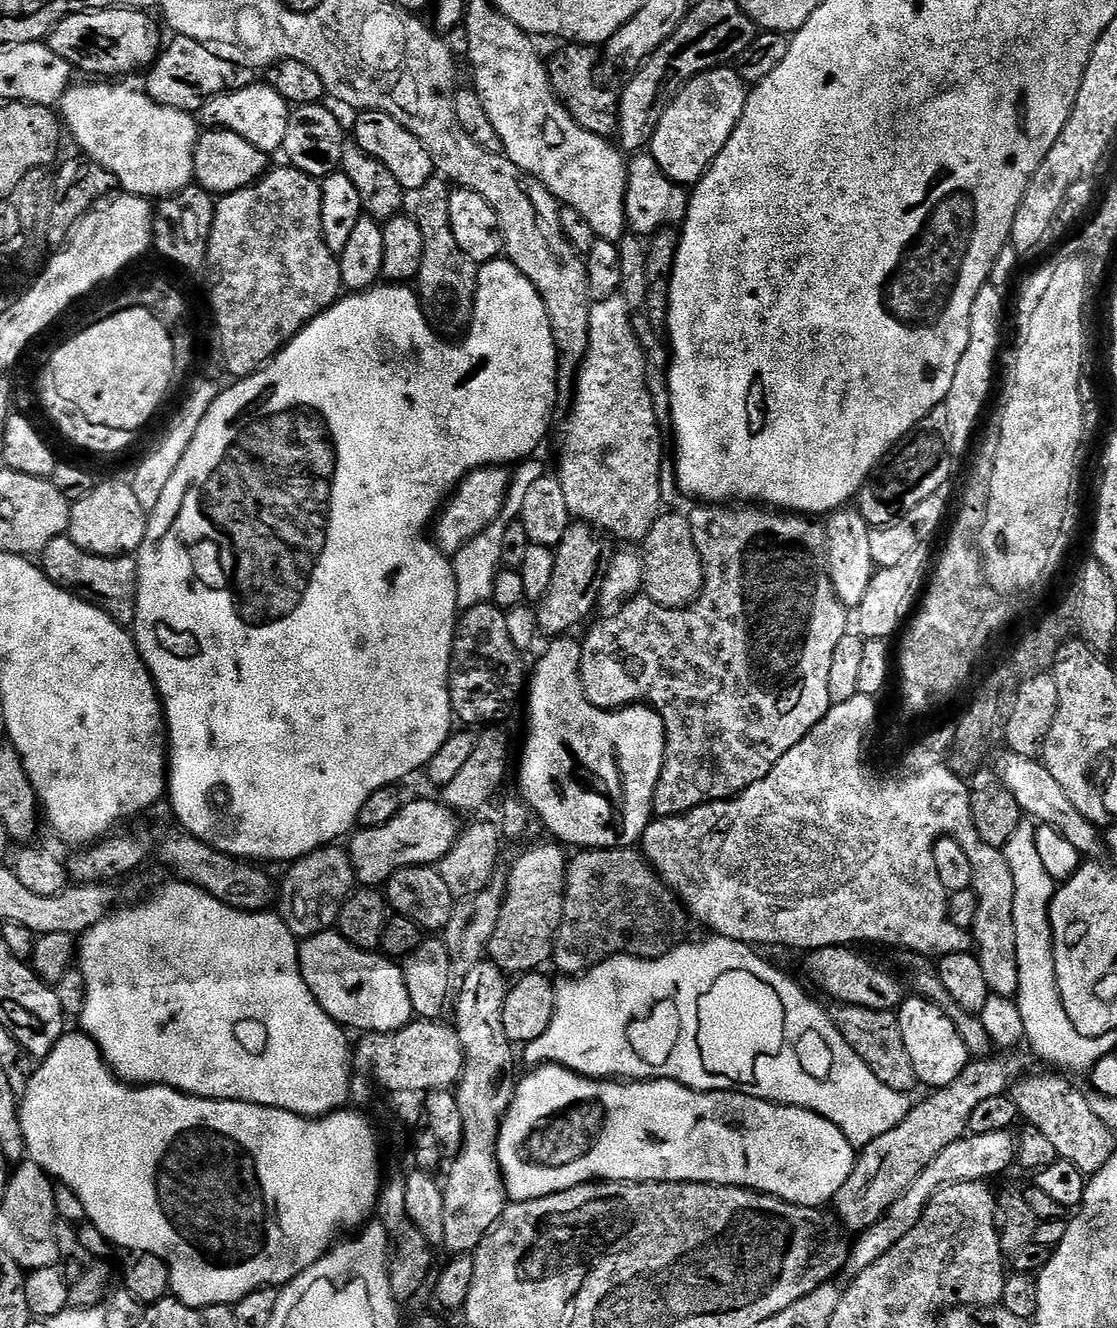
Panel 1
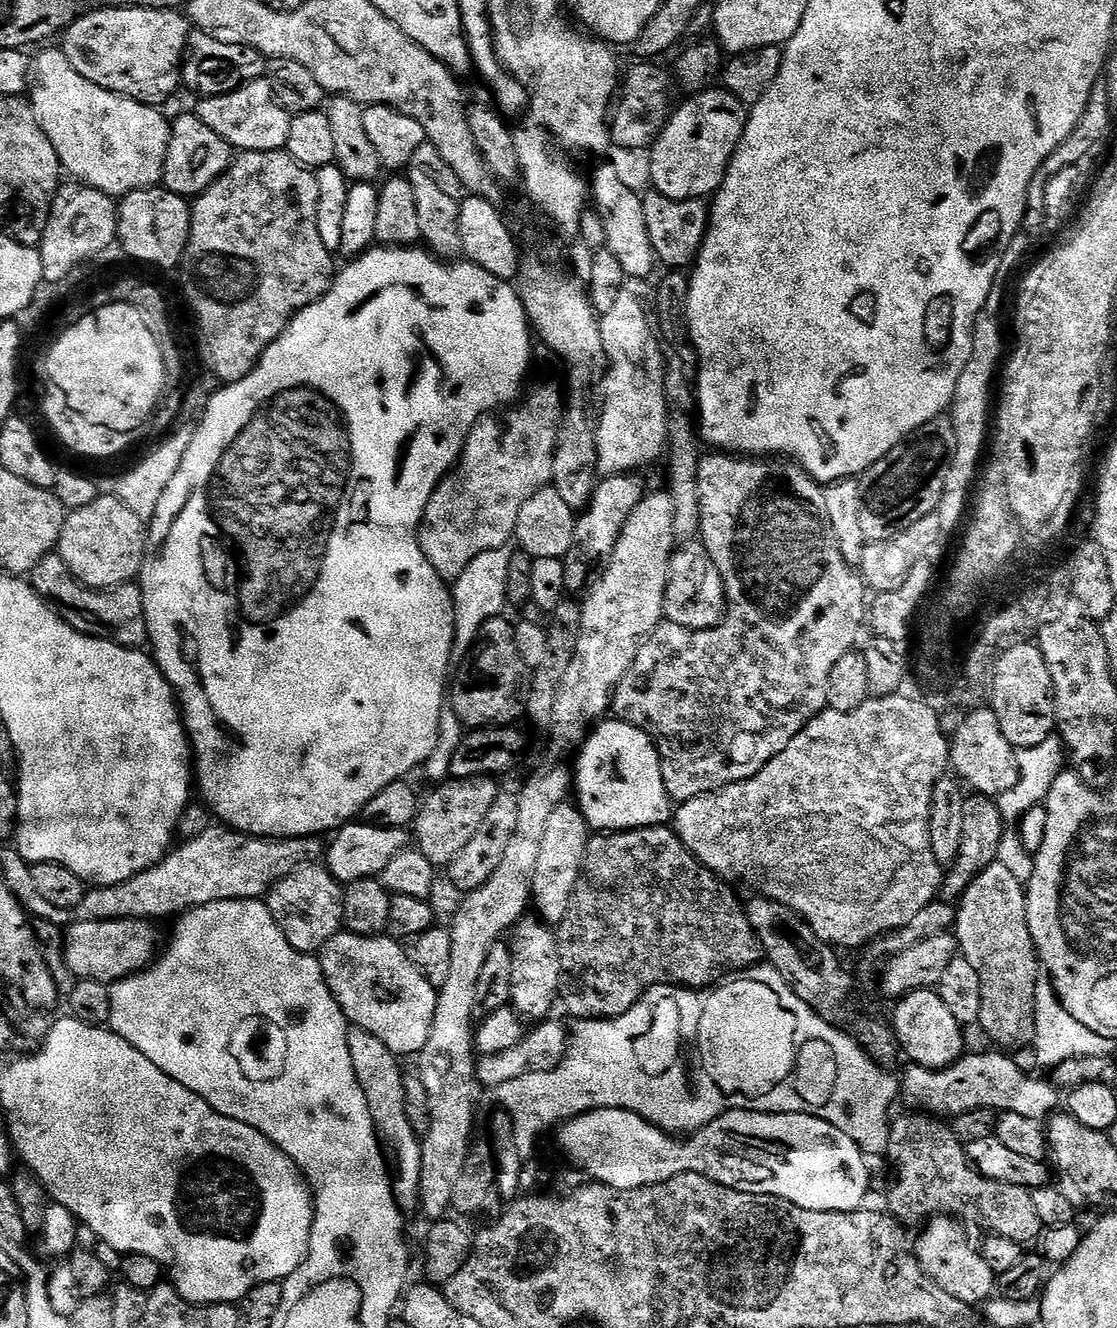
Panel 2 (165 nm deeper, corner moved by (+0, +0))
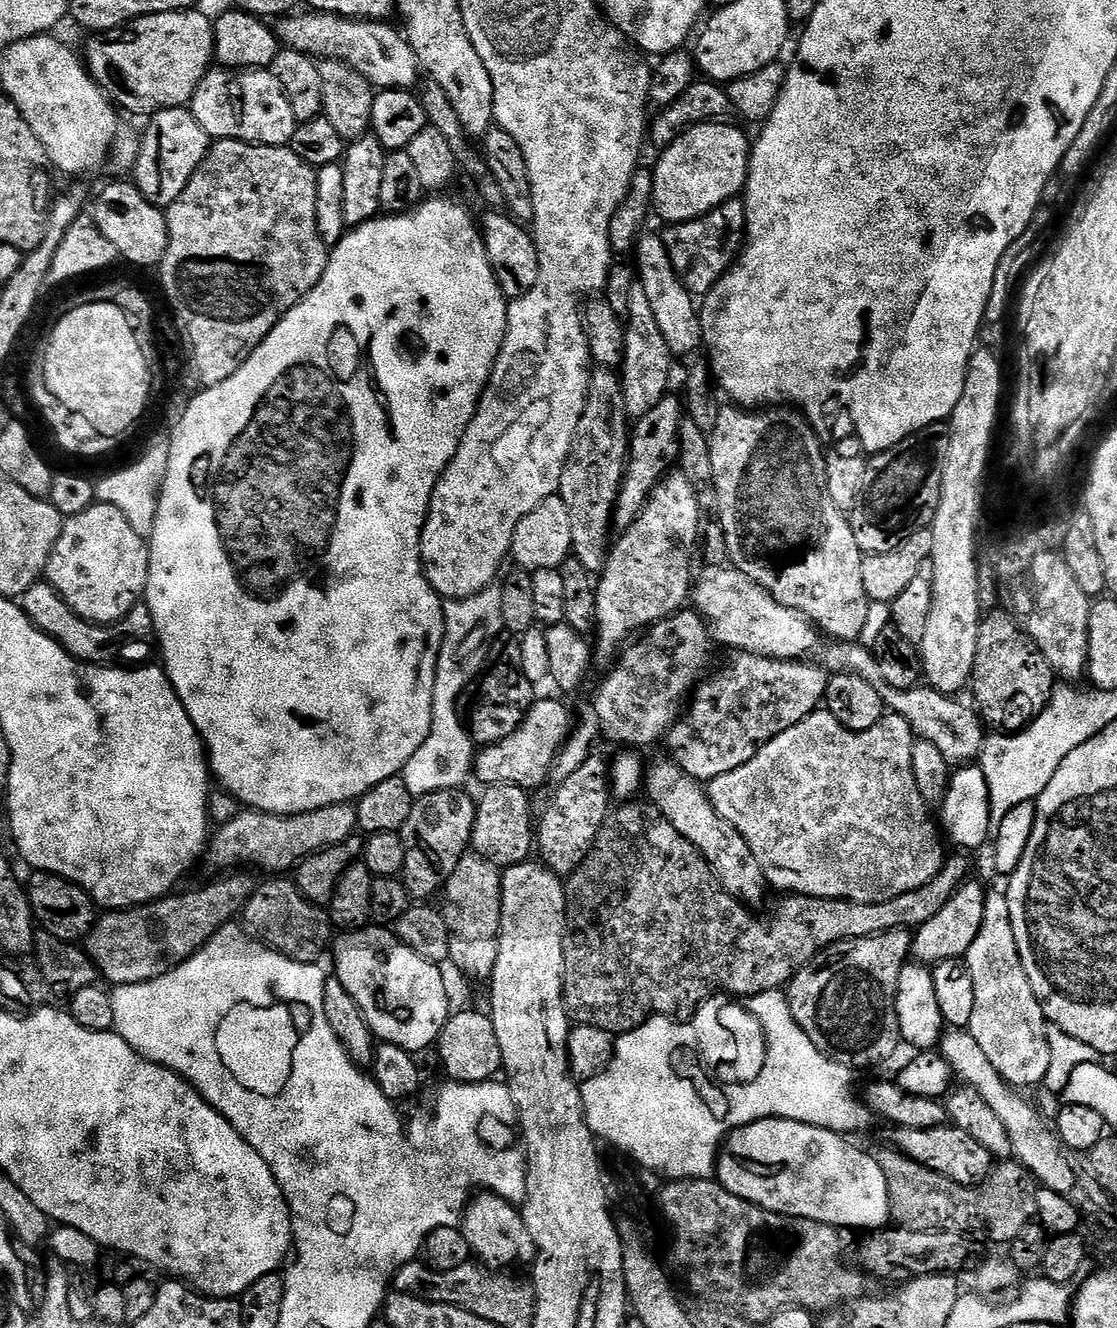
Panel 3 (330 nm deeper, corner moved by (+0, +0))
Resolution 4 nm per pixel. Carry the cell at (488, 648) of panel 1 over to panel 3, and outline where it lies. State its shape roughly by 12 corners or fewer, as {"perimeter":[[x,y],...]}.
{"perimeter":[[496,640],[465,726],[473,745],[510,738],[534,703],[517,641]]}

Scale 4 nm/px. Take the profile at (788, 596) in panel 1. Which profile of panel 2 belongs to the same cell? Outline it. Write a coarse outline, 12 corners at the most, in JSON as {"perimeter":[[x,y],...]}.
{"perimeter":[[698,466],[726,607],[660,623],[612,693],[674,802],[828,708],[866,624],[824,488]]}

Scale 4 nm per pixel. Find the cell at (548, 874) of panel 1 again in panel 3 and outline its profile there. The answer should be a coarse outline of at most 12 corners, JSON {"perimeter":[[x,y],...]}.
{"perimeter":[[593,754],[539,817],[545,868],[567,878],[610,811],[606,764]]}

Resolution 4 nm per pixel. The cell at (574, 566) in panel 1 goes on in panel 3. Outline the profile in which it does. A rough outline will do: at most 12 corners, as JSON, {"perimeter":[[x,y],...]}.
{"perimeter":[[681,397],[631,425],[612,528],[640,517],[679,461]]}

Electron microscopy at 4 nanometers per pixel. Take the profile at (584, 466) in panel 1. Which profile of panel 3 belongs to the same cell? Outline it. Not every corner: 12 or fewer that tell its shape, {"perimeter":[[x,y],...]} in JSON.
{"perimeter":[[633,287],[619,373],[624,411],[669,395],[674,357],[646,294]]}

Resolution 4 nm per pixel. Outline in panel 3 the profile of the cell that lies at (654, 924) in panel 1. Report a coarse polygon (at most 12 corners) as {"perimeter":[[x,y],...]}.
{"perimeter":[[653,804],[564,885],[564,1006],[633,1032],[915,930],[970,876],[759,920]]}

